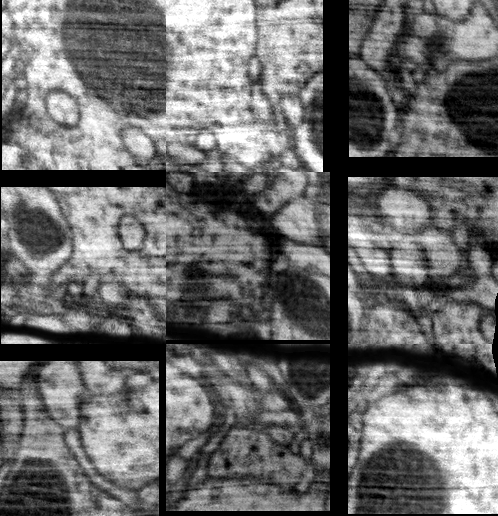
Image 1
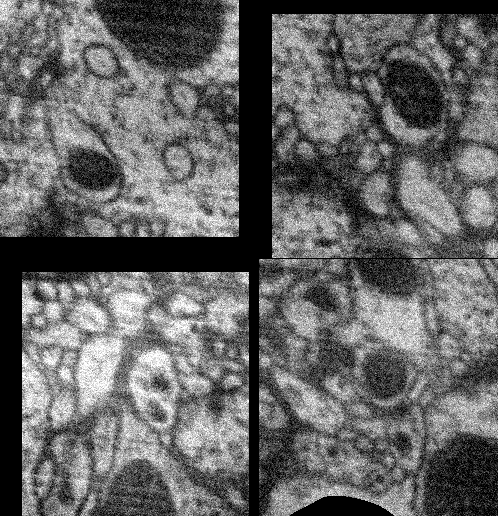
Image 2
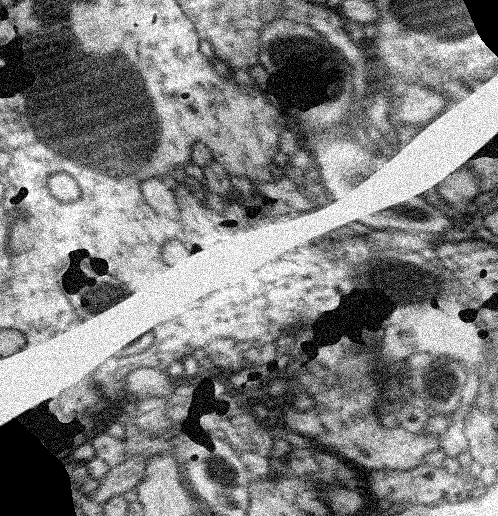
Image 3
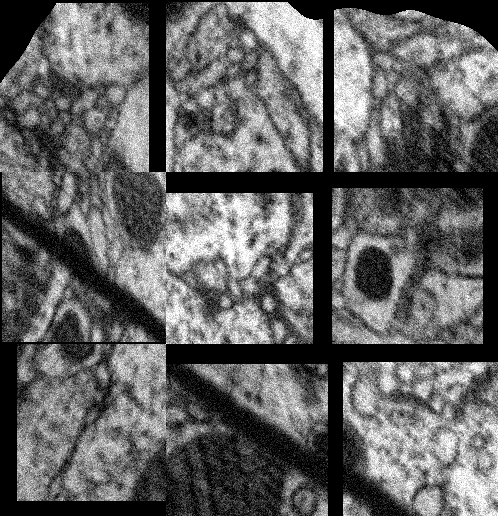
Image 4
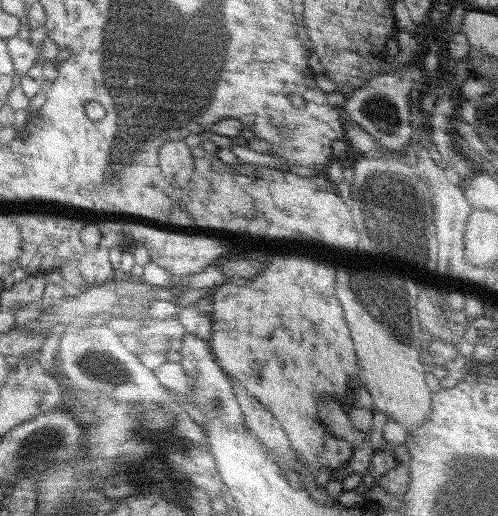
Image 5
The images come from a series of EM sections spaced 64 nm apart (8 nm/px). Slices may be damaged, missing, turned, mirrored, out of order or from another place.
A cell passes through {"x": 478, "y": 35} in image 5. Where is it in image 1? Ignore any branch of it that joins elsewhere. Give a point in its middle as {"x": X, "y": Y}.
{"x": 455, "y": 2}

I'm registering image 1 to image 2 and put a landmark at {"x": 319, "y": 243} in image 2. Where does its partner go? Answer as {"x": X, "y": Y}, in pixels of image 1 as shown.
{"x": 234, "y": 264}

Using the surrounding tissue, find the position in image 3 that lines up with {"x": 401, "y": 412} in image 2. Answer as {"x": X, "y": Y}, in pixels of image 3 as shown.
{"x": 467, "y": 410}

